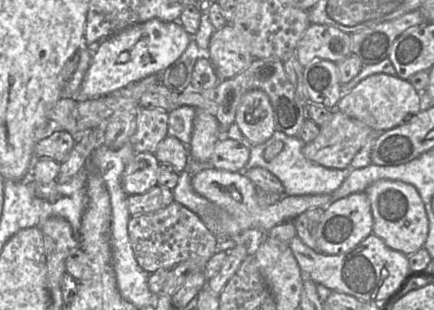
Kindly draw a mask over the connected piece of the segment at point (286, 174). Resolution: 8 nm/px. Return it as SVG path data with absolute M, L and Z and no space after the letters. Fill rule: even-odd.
M276 130L272 137L260 145L250 147L250 159L244 170L249 170L255 167L261 167L274 174L283 184L285 194L289 196L300 195L332 195L344 182L349 175L351 169L330 169L308 160L302 149L305 143L299 137L288 136L283 132ZM276 141L282 141L284 144L283 150L272 160L264 159L264 151L267 147Z

